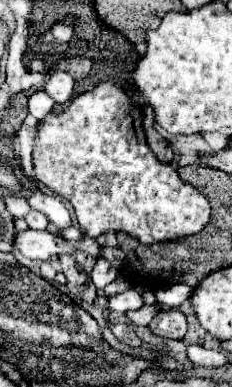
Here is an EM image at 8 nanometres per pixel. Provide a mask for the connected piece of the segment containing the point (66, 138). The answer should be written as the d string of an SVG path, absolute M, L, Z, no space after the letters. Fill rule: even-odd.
M107 80L97 88L83 92L61 114L47 114L43 126L39 124L33 146L33 164L37 182L71 202L83 234L87 234L91 240L97 240L109 230L123 230L141 244L155 244L197 234L205 228L211 216L209 200L191 184L181 182L171 164L163 164L151 154L141 124L141 110L129 100L119 80Z

